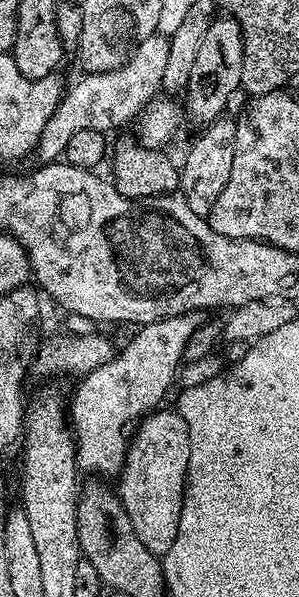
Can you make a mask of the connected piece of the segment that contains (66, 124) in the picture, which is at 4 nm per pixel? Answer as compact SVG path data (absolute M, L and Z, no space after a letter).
M156 33L140 42L124 64L116 69L96 71L79 80L62 96L56 110L48 117L35 150L40 162L56 162L67 147L68 140L78 131L109 133L140 116L142 110L154 100L161 88L161 77L169 54L168 40Z

